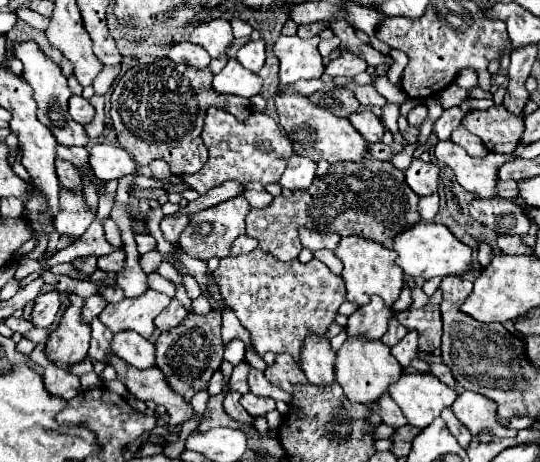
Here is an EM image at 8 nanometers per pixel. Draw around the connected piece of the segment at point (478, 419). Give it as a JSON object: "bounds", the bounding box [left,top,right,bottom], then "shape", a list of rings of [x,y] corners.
{"bounds":[451,391,517,437],"shape":[[[463,391],[457,401],[451,405],[455,417],[471,431],[471,435],[477,433],[489,433],[491,437],[515,437],[517,429],[507,429],[497,421],[497,405],[495,401],[489,401],[487,397],[481,397],[479,393]]]}

